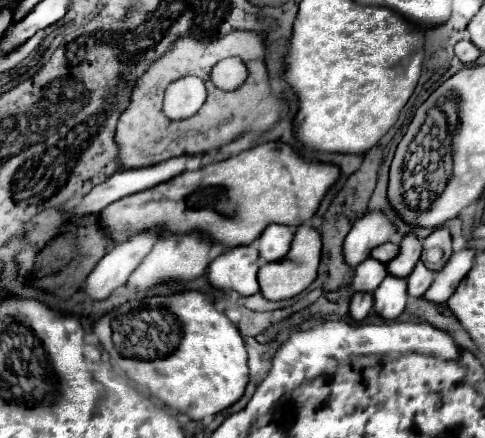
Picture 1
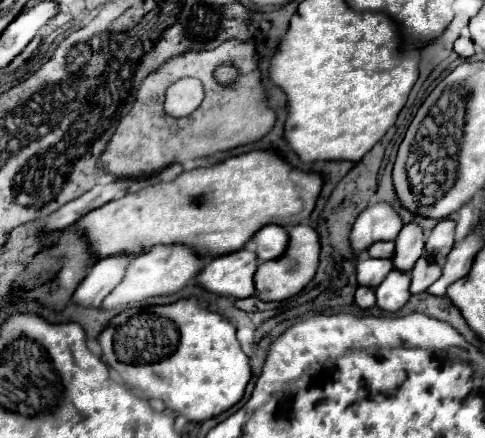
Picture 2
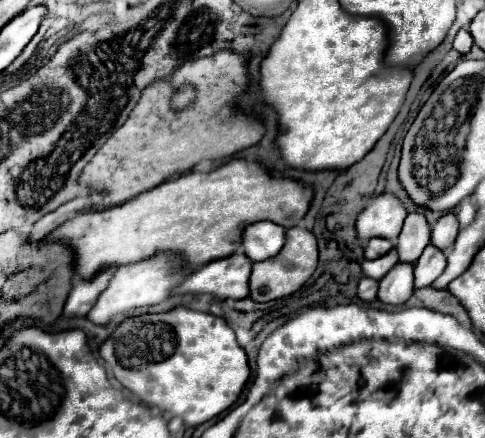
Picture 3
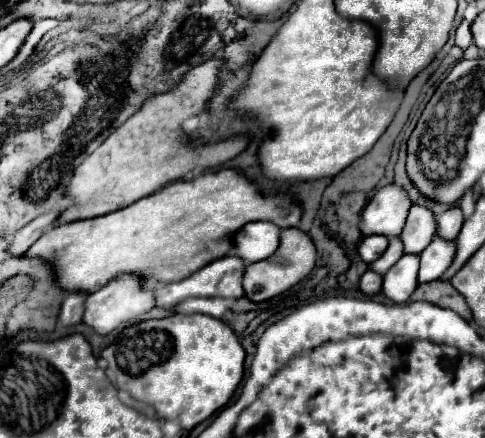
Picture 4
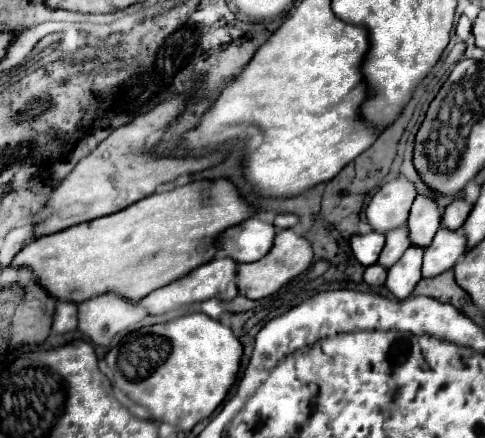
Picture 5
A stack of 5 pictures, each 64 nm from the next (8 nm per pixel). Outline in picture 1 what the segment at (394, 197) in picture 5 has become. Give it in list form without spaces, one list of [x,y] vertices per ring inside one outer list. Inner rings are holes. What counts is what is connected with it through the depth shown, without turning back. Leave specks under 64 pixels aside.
[[[368,210],[358,218],[344,240],[346,262],[354,268],[370,256],[370,250],[388,242],[396,232],[394,222],[382,210]]]

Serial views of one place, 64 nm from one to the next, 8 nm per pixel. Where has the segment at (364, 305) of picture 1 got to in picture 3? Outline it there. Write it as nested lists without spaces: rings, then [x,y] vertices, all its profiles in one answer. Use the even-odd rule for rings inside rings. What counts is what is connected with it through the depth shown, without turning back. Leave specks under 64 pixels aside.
[[[360,278],[360,284],[358,284],[358,296],[364,300],[364,302],[372,302],[378,294],[378,280],[372,280],[372,278]]]

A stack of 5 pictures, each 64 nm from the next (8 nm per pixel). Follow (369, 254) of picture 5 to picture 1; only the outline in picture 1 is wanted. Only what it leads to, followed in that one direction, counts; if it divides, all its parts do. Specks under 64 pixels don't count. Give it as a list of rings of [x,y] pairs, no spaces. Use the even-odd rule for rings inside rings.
[[[386,242],[386,244],[380,244],[380,248],[374,248],[372,250],[372,258],[380,260],[380,262],[390,262],[394,256],[398,254],[398,246],[392,244],[392,242]]]

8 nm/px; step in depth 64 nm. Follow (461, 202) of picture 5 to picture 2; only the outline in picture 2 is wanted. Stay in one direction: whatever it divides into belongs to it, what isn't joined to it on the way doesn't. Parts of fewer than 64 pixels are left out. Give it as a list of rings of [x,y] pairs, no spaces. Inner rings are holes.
[[[444,218],[436,224],[436,228],[430,232],[430,236],[426,240],[426,252],[431,254],[428,257],[440,260],[440,264],[442,264],[446,254],[452,250],[454,230],[456,230],[456,222],[452,218]]]

